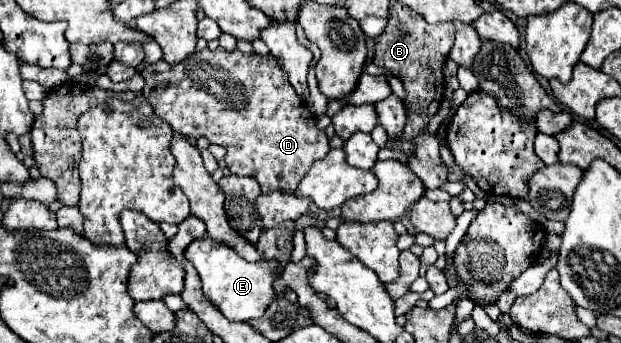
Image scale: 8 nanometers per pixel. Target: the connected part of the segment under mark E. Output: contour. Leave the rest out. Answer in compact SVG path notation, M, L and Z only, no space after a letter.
M203 236L185 250L185 258L195 266L203 282L203 296L231 322L247 322L261 318L267 306L277 298L273 282L279 278L279 262L259 260L247 262L231 246L215 242L209 236Z

